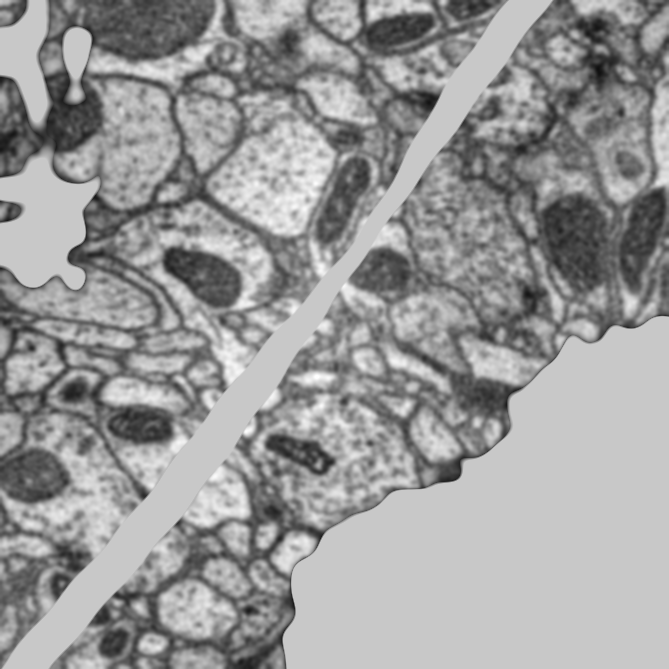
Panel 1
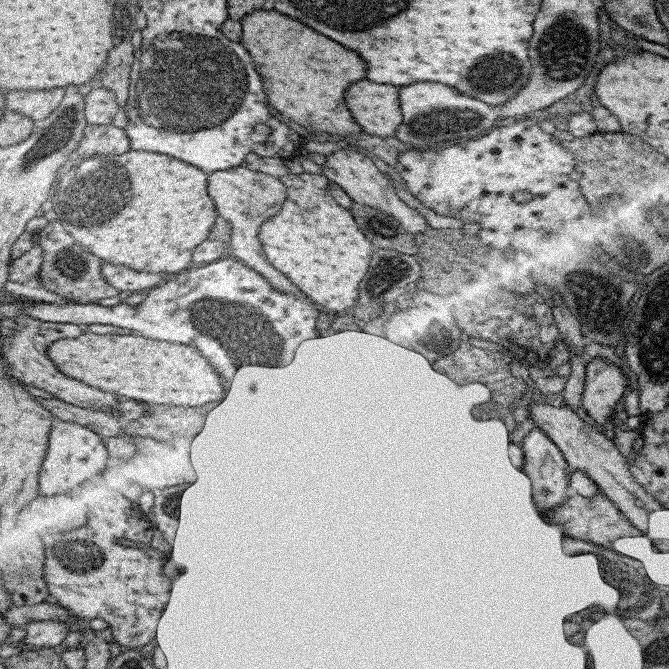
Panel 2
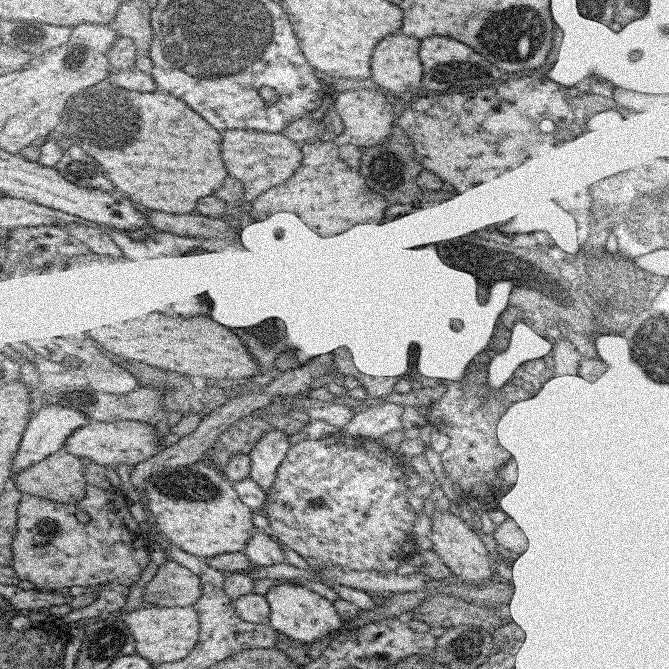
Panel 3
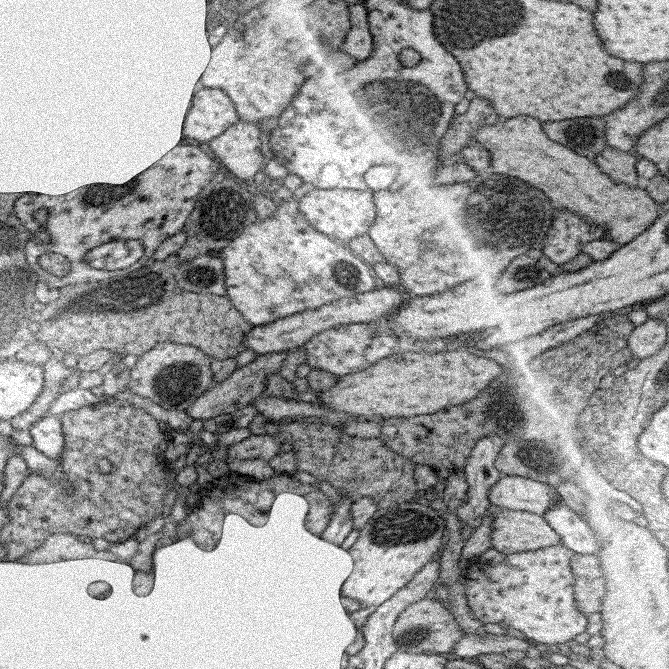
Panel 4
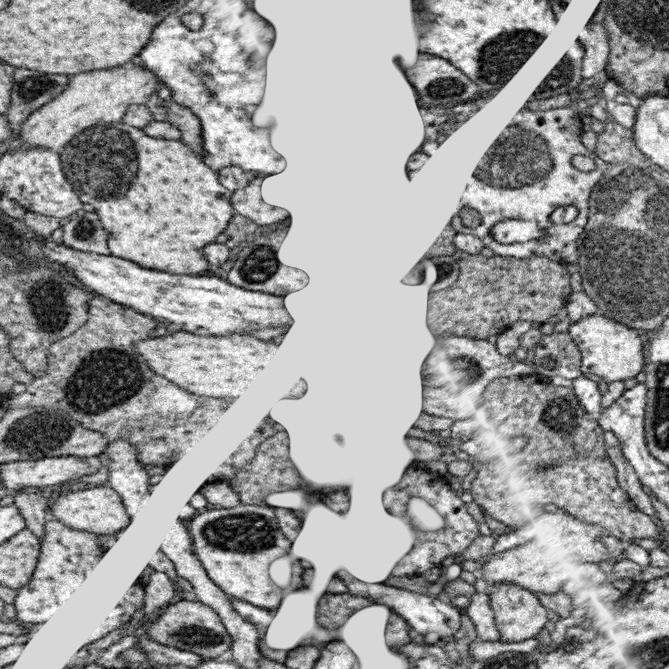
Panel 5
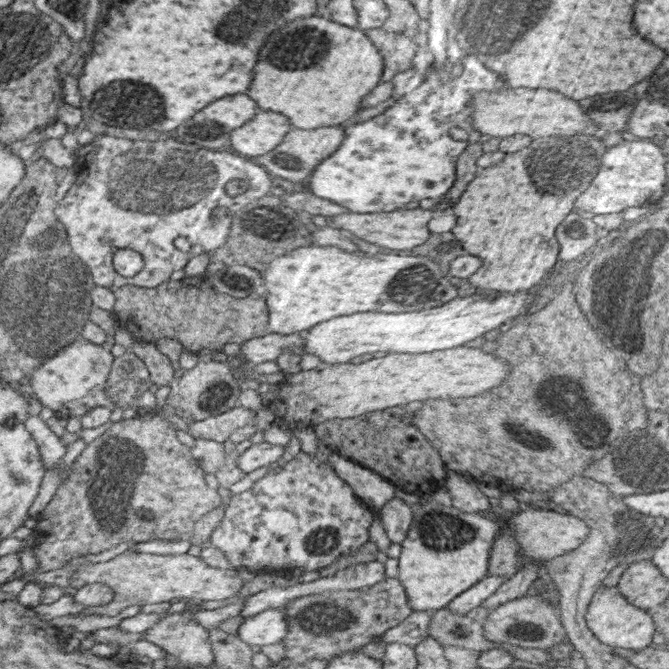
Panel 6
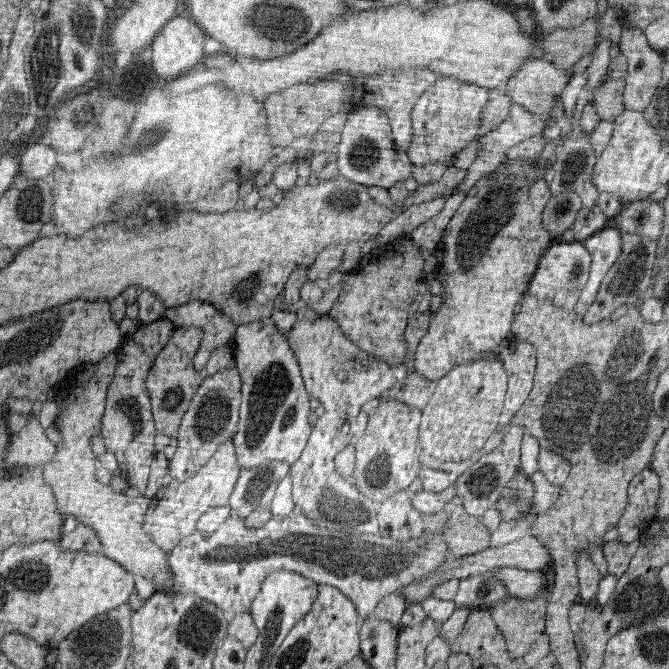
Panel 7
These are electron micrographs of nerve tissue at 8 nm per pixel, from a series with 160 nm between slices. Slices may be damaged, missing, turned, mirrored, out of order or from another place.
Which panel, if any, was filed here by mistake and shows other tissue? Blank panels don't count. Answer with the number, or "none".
7

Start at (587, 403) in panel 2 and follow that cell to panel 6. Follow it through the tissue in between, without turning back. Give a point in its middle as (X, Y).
(70, 386)

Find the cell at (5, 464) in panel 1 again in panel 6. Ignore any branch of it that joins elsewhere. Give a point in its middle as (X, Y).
(616, 624)

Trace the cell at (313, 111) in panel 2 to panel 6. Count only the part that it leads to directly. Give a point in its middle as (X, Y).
(315, 72)

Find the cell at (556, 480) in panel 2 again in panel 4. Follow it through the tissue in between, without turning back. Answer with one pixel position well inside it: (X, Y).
(48, 436)

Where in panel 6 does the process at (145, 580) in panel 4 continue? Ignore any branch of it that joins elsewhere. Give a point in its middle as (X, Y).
(187, 642)

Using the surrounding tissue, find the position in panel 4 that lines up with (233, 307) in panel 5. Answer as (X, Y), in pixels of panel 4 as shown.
(379, 323)

